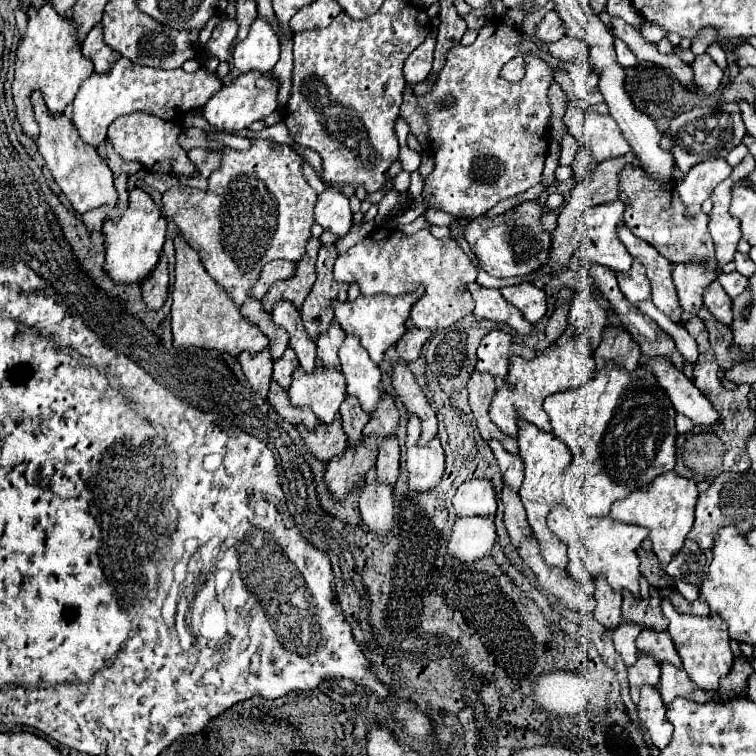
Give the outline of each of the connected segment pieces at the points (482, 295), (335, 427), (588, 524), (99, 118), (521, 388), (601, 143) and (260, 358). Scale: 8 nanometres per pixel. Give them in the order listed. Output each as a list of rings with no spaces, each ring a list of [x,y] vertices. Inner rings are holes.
[[[469,283],[469,293],[473,295],[473,301],[475,301],[473,313],[477,317],[505,323],[519,335],[531,333],[533,325],[529,321],[525,321],[521,311],[517,311],[517,307],[513,307],[509,301],[505,301],[499,295],[499,289],[487,289],[487,287],[479,287],[477,283]]]
[[[339,417],[329,425],[319,423],[319,427],[315,427],[313,431],[309,431],[305,427],[297,427],[297,431],[301,433],[307,449],[313,451],[315,457],[321,459],[323,463],[327,463],[331,457],[341,455],[345,451],[347,435],[345,435],[345,431],[341,427]]]
[[[559,503],[551,509],[547,517],[549,529],[569,547],[571,553],[579,551],[579,557],[583,561],[583,567],[593,575],[605,575],[609,585],[615,591],[629,589],[633,595],[639,595],[639,557],[637,547],[639,543],[649,535],[645,527],[637,527],[633,523],[617,523],[615,519],[607,517],[573,517],[569,515],[569,509]]]
[[[121,57],[109,71],[105,73],[91,73],[85,83],[81,83],[77,97],[73,99],[73,123],[79,129],[79,135],[85,143],[99,147],[105,141],[107,127],[121,115],[129,115],[133,111],[145,111],[157,115],[165,121],[175,121],[181,113],[199,109],[207,103],[207,99],[217,93],[221,81],[205,71],[203,67],[195,73],[185,73],[183,69],[151,69],[129,59]]]
[[[573,335],[563,345],[549,345],[545,351],[541,351],[533,359],[523,359],[523,357],[509,359],[511,363],[509,363],[509,373],[505,377],[505,383],[501,385],[501,389],[495,391],[489,405],[489,417],[503,433],[517,437],[519,417],[525,417],[529,423],[537,425],[543,431],[551,431],[547,413],[543,411],[543,399],[557,391],[575,389],[583,385],[595,369],[593,353],[581,353],[579,343],[583,343],[583,337]]]
[[[595,111],[585,113],[583,143],[591,149],[591,154],[597,163],[621,157],[631,151],[629,143],[621,135],[621,129],[611,119],[611,115],[599,115]]]
[[[269,347],[265,351],[259,351],[257,355],[249,355],[247,351],[239,355],[239,363],[243,367],[243,373],[251,387],[265,399],[271,383],[271,369],[273,369],[273,359],[269,355]]]

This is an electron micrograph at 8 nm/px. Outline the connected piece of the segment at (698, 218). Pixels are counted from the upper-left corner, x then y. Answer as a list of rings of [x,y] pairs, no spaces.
[[[627,167],[621,173],[619,199],[625,203],[625,225],[631,229],[631,233],[643,241],[649,241],[649,245],[653,245],[667,261],[677,265],[697,255],[707,257],[713,267],[717,267],[713,241],[707,231],[707,215],[703,211],[697,215],[685,215],[685,205],[677,195],[675,181],[665,183],[665,187],[657,187],[657,183],[649,183],[649,179],[645,179],[645,171]]]

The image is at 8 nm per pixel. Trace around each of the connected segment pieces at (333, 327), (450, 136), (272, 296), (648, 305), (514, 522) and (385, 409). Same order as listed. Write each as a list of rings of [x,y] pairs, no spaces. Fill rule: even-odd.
[[[331,323],[327,327],[327,331],[323,331],[319,335],[319,339],[317,339],[317,359],[321,359],[321,363],[325,367],[339,369],[337,351],[339,351],[343,339],[345,339],[345,331],[341,331],[339,323]]]
[[[493,17],[485,23],[487,27],[481,27],[477,33],[475,43],[463,47],[457,43],[447,51],[445,67],[439,73],[437,83],[427,95],[417,95],[417,105],[425,111],[429,121],[429,141],[433,151],[435,169],[427,177],[425,193],[429,195],[431,209],[443,209],[447,213],[461,213],[465,219],[479,217],[487,213],[491,207],[495,207],[499,201],[507,197],[515,197],[529,187],[541,183],[541,171],[547,157],[549,147],[549,119],[551,119],[551,107],[549,107],[549,85],[553,83],[553,67],[543,61],[539,55],[533,53],[521,53],[521,31],[515,27],[507,27],[499,17]],[[523,55],[527,63],[525,79],[519,83],[505,81],[499,71],[501,67],[517,57]],[[455,97],[455,103],[451,107],[437,107],[441,99]]]
[[[311,237],[309,245],[305,249],[307,249],[305,257],[301,257],[301,261],[297,261],[297,265],[295,265],[297,275],[293,275],[293,279],[285,279],[285,283],[273,283],[273,287],[261,299],[261,303],[267,311],[271,311],[275,301],[279,301],[279,299],[291,301],[299,309],[301,303],[305,301],[305,297],[309,295],[309,289],[315,283],[315,261],[317,261],[317,251],[321,249],[321,241]]]
[[[651,301],[637,303],[637,309],[639,309],[641,313],[645,313],[645,315],[649,315],[663,331],[667,331],[667,333],[673,337],[673,341],[675,341],[677,349],[681,351],[681,355],[691,363],[691,367],[695,367],[697,355],[699,355],[697,343],[695,343],[695,339],[683,329],[683,325],[675,325],[675,323],[673,323],[669,317],[665,317],[665,313],[661,313]]]
[[[503,487],[501,499],[503,499],[503,505],[505,505],[505,517],[503,519],[505,519],[507,533],[513,541],[513,545],[519,547],[523,537],[527,537],[531,533],[531,527],[527,523],[527,515],[525,515],[525,507],[519,499],[519,493],[509,491],[509,487]]]
[[[383,391],[371,419],[363,427],[363,433],[365,435],[377,433],[379,437],[387,437],[387,435],[397,433],[397,427],[399,427],[399,413],[395,407],[395,397]]]

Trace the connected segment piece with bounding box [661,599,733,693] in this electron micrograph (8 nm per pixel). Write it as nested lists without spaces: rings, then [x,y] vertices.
[[[667,599],[661,601],[661,611],[669,619],[667,631],[671,633],[671,639],[683,659],[683,669],[687,671],[689,679],[701,687],[703,691],[715,693],[719,689],[719,679],[729,673],[733,665],[733,653],[729,647],[729,633],[725,631],[725,625],[721,623],[719,615],[691,615],[691,613],[679,613]]]

